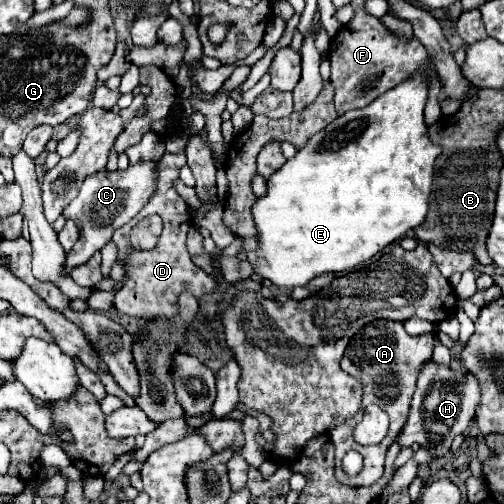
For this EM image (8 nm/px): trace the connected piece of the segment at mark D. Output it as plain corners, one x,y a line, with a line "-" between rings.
164,154
160,158
160,164
156,164
156,192
150,196
148,204
122,228
116,232
130,232
132,226
136,226
136,218
144,218
150,214
158,214
164,220
164,230
158,240
158,246
152,252
134,252
126,264
128,280
124,284
124,290
118,290
114,296
114,306
120,314
138,316
144,320
152,318
174,318
178,312
178,296
186,290
190,290
198,300
202,300
206,294
214,294
218,284
212,276
208,276
202,268
198,268
186,250
186,234
192,224
190,212
186,202
174,192
172,182
178,178
180,168
186,164
184,154

